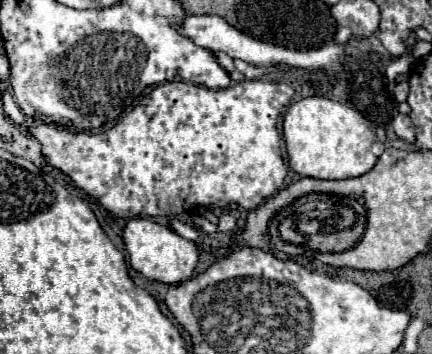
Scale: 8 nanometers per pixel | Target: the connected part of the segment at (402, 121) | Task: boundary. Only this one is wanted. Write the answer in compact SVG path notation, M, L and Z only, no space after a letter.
M398 114L394 120L392 120L392 126L394 126L394 132L408 140L408 142L414 142L414 126L410 122L410 116L408 114Z

